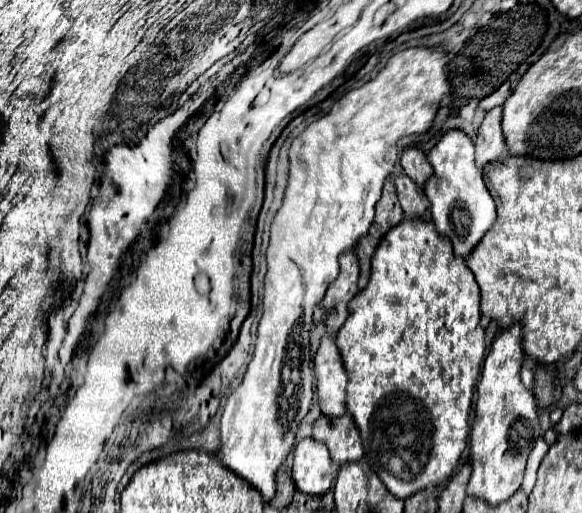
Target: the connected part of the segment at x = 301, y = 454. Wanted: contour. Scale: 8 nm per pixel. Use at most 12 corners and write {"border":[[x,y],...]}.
{"border":[[296,444],[292,478],[300,492],[324,496],[334,480],[326,446]]}

